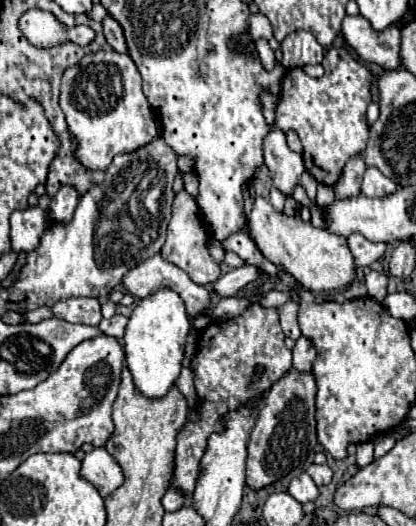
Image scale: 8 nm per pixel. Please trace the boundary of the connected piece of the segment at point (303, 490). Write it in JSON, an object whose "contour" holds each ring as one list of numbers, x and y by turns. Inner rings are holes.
{"contour":[[301,473,295,479,291,479,287,493,291,497,295,497,299,503,307,503,307,501,315,501,317,499,319,489,317,489,317,485,313,483,313,479,307,473]]}

